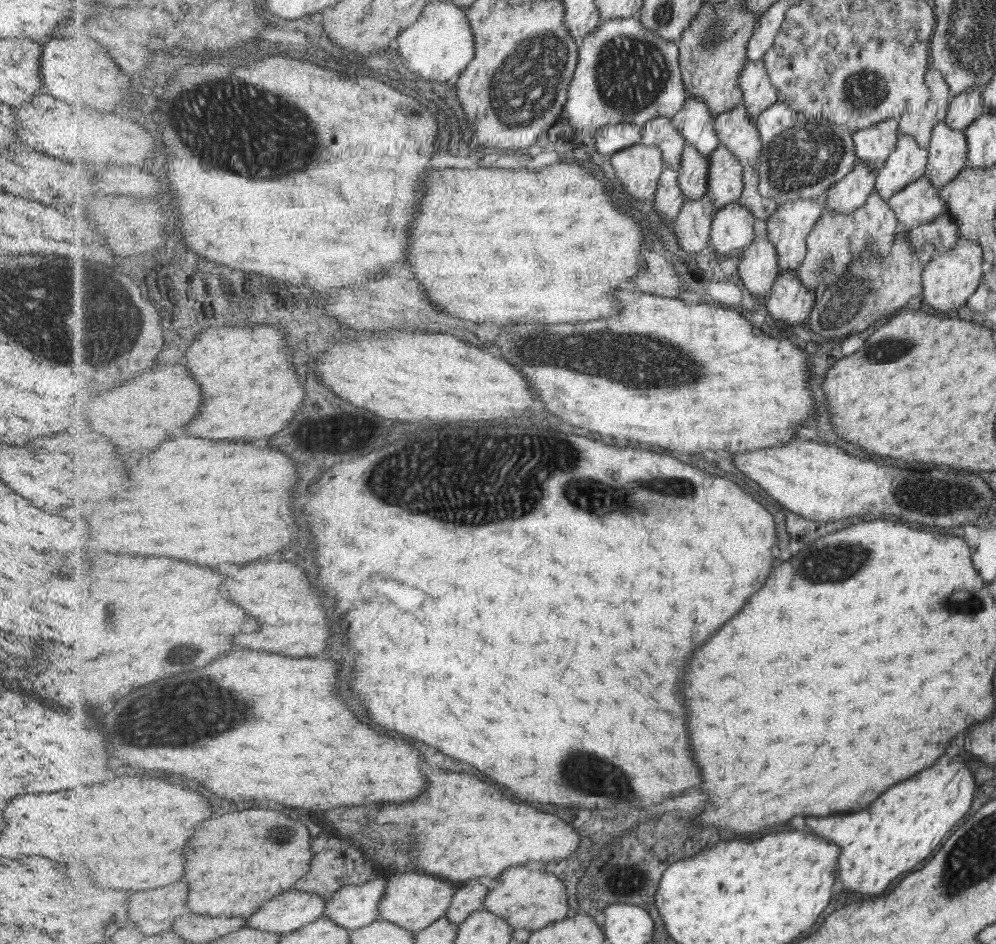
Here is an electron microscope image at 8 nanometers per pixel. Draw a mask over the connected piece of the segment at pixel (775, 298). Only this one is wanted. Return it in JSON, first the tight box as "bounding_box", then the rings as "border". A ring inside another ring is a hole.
{"bounding_box":[766,270,816,328],"border":[[[784,270],[777,277],[766,306],[771,315],[791,328],[805,326],[816,300],[815,291],[801,282],[796,270]]]}

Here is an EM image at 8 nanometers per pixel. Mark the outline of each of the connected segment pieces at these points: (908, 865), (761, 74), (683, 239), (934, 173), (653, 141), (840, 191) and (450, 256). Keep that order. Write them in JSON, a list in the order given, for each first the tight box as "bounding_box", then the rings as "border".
[{"bounding_box":[807,756,975,894],"border":[[[941,756],[929,770],[921,770],[915,778],[889,788],[869,810],[827,818],[811,816],[807,824],[813,832],[829,836],[843,848],[837,880],[843,882],[845,890],[881,894],[939,846],[949,828],[969,810],[973,790],[975,782],[967,764],[959,756]]]},{"bounding_box":[739,59,780,118],"border":[[[763,59],[749,62],[741,73],[739,83],[744,94],[742,103],[753,118],[780,102],[780,94],[767,74],[767,63]]]},{"bounding_box":[674,194,717,253],"border":[[[705,194],[699,200],[687,201],[674,224],[675,236],[687,252],[698,253],[712,242],[713,216],[717,209]]]},{"bounding_box":[923,121,967,188],"border":[[[944,121],[934,124],[923,177],[941,188],[967,166],[967,151],[963,132],[949,128]]]},{"bounding_box":[642,117,686,171],"border":[[[659,117],[647,121],[642,129],[642,143],[645,146],[657,146],[662,150],[665,162],[669,163],[673,170],[679,171],[682,165],[682,154],[686,148],[686,140],[681,136],[679,129],[673,124],[673,118]]]},{"bounding_box":[827,160,878,214],"border":[[[859,160],[847,177],[827,191],[827,211],[849,214],[862,208],[876,188],[877,177],[878,172],[867,161]]]},{"bounding_box":[411,164,653,326],"border":[[[555,164],[553,168],[543,168],[543,170],[493,170],[493,168],[479,168],[479,170],[433,170],[429,176],[429,186],[427,186],[427,196],[422,198],[421,216],[413,224],[413,246],[411,246],[411,266],[417,278],[421,280],[419,284],[425,288],[427,296],[434,305],[438,306],[441,312],[449,312],[453,318],[459,318],[456,322],[464,320],[473,321],[475,324],[495,324],[501,326],[527,325],[537,322],[545,324],[563,325],[567,322],[575,324],[579,320],[599,320],[599,318],[609,318],[621,312],[622,306],[616,297],[619,288],[630,288],[631,276],[637,276],[643,272],[643,252],[645,249],[652,250],[653,246],[645,239],[645,228],[641,222],[621,210],[613,196],[607,194],[605,182],[601,182],[591,174],[587,168],[577,166],[577,164]]]}]

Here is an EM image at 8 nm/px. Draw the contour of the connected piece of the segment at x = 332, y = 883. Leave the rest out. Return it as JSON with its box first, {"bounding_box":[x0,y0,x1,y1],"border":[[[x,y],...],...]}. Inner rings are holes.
{"bounding_box":[294,837,373,900],"border":[[[339,837],[317,838],[317,840],[313,842],[313,852],[315,852],[315,856],[312,858],[312,869],[305,875],[305,878],[301,878],[300,881],[297,881],[297,884],[294,886],[297,890],[318,894],[327,900],[345,886],[362,885],[363,883],[366,883],[367,878],[373,874],[373,864],[371,863],[371,860],[367,860],[367,858],[363,856],[363,854],[368,854],[368,852],[361,852],[361,850],[355,848],[353,844],[347,844],[347,842],[343,842],[343,839],[339,840]]]}

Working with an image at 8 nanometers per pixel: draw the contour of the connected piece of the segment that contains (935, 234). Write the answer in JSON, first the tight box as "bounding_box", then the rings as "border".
{"bounding_box":[910,212,958,252],"border":[[[947,212],[910,231],[910,239],[916,249],[929,243],[938,252],[950,249],[958,237],[958,226]]]}

